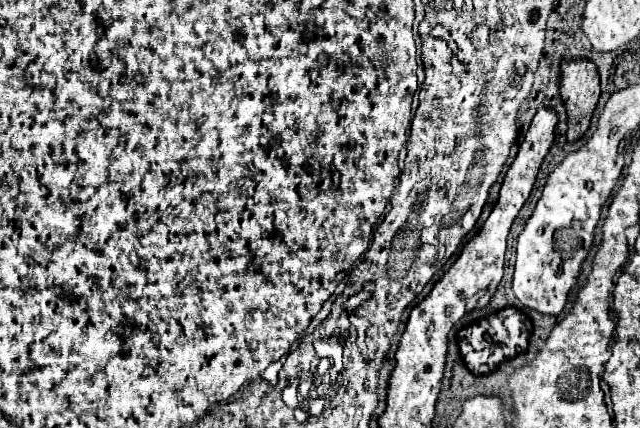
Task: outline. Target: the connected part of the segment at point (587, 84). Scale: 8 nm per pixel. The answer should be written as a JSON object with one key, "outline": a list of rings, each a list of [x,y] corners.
{"outline":[[[563,58],[559,94],[567,110],[567,140],[579,140],[589,128],[601,88],[597,66],[589,60]]]}

